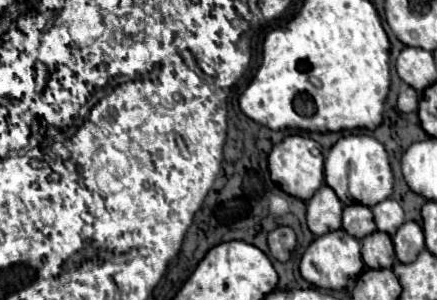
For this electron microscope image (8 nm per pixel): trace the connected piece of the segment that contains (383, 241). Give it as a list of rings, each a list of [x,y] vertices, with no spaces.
[[[373,232],[361,240],[361,254],[369,268],[391,268],[395,262],[393,242],[383,232]]]

